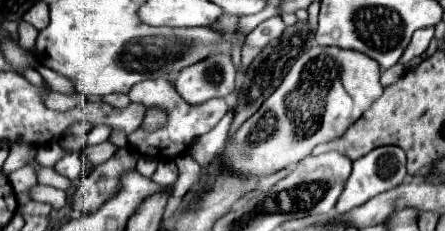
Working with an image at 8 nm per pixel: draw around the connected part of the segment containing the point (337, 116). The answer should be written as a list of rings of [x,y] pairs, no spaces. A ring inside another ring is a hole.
[[[312,46],[308,52],[304,52],[294,66],[284,76],[284,82],[278,86],[278,90],[260,106],[260,110],[254,114],[254,118],[248,118],[240,130],[232,136],[232,140],[226,144],[224,152],[224,164],[236,172],[246,174],[250,178],[260,178],[272,172],[278,172],[282,168],[298,164],[302,158],[306,158],[314,146],[322,142],[330,142],[334,138],[340,138],[368,108],[378,96],[382,94],[380,84],[380,66],[366,54],[358,54],[354,50],[340,50],[334,46]]]

